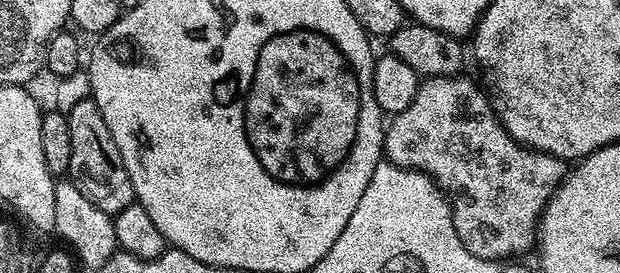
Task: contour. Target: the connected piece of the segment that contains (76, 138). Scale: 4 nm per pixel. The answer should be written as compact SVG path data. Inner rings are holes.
M91 98L77 102L66 115L71 126L71 164L69 165L69 178L75 188L95 204L103 212L116 216L123 212L134 202L133 189L131 188L131 176L123 166L122 157L119 156L119 148L115 145L107 122L102 113Z

